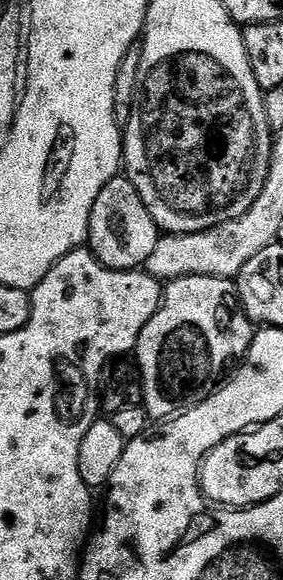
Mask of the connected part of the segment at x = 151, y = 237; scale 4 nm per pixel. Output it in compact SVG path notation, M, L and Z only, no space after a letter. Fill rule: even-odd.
M125 175L113 177L96 198L96 207L92 207L88 242L90 252L106 269L138 271L145 266L152 251L156 251L159 236L159 227L148 207L144 207L144 199L140 199L140 191L136 191L130 178Z

